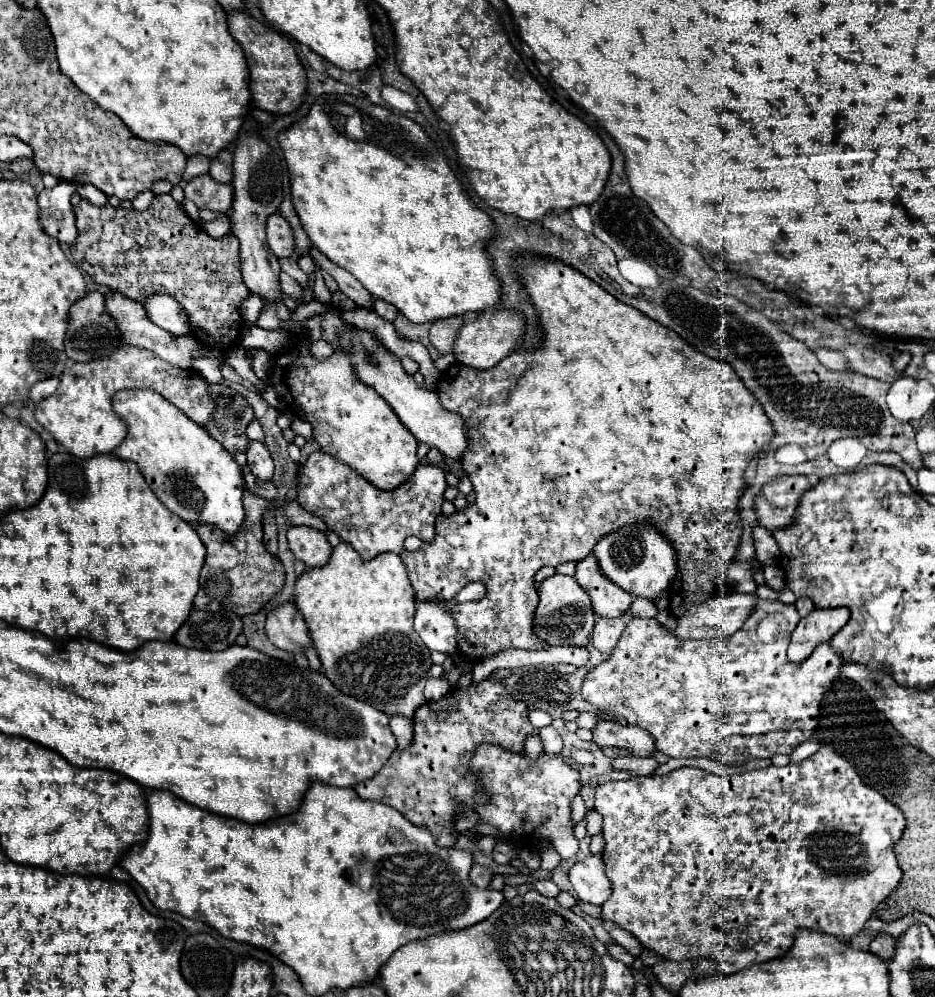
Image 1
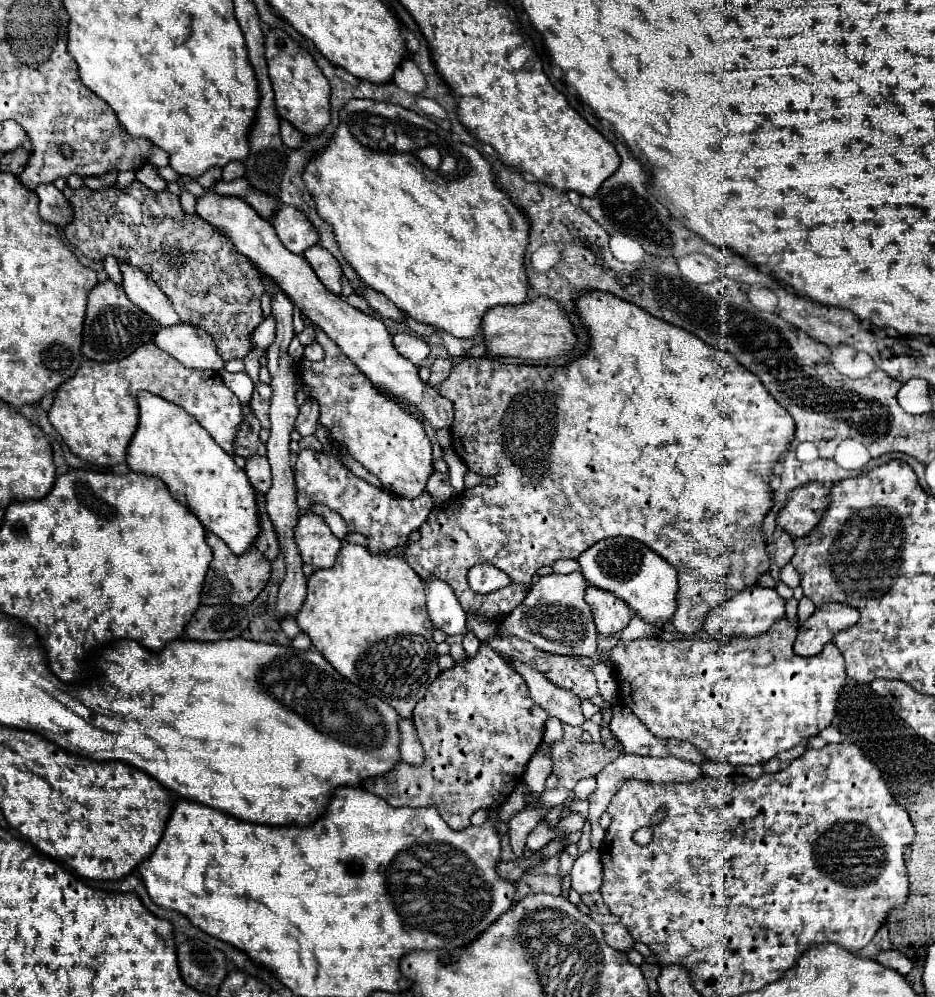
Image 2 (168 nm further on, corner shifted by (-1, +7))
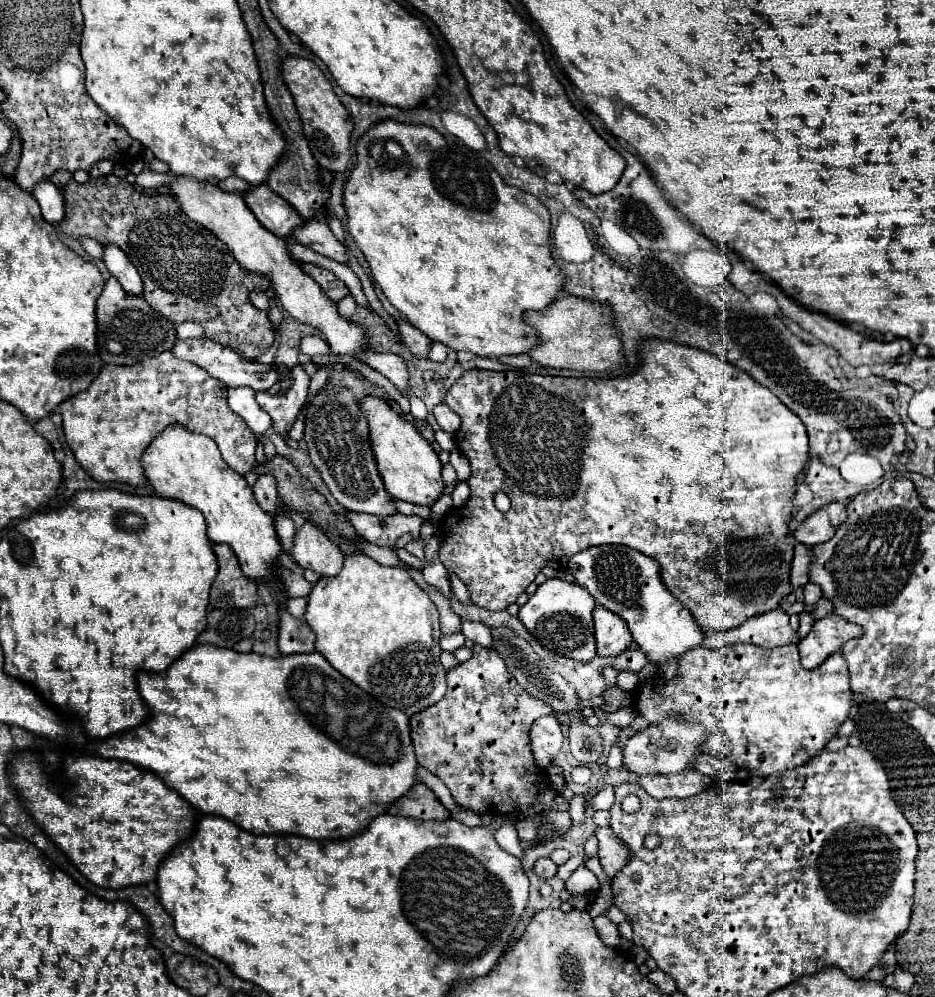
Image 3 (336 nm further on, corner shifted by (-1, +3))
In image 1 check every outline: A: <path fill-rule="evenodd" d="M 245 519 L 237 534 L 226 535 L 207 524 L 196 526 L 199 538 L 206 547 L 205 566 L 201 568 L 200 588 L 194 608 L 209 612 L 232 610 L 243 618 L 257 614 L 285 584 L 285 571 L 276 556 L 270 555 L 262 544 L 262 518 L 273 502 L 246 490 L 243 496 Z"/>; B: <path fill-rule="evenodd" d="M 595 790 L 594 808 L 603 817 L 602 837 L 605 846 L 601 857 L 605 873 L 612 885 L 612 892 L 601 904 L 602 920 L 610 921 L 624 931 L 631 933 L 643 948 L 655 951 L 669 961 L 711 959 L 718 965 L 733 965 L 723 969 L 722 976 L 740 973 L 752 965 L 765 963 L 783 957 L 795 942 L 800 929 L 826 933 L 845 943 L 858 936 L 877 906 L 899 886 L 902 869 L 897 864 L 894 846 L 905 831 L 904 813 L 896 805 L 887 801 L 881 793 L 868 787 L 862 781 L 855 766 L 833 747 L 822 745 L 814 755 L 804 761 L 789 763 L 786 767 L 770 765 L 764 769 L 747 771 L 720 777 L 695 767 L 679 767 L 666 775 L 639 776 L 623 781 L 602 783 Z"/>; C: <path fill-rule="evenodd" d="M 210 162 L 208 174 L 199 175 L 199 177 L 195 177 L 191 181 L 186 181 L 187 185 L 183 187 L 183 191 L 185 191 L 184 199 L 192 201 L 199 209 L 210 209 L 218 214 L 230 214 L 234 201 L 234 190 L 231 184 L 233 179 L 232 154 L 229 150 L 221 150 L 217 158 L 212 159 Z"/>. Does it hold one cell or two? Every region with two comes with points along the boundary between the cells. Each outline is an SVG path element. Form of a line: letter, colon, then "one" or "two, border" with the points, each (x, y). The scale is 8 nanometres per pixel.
A: one
B: one
C: two, border (207, 174), (219, 182), (230, 183)

